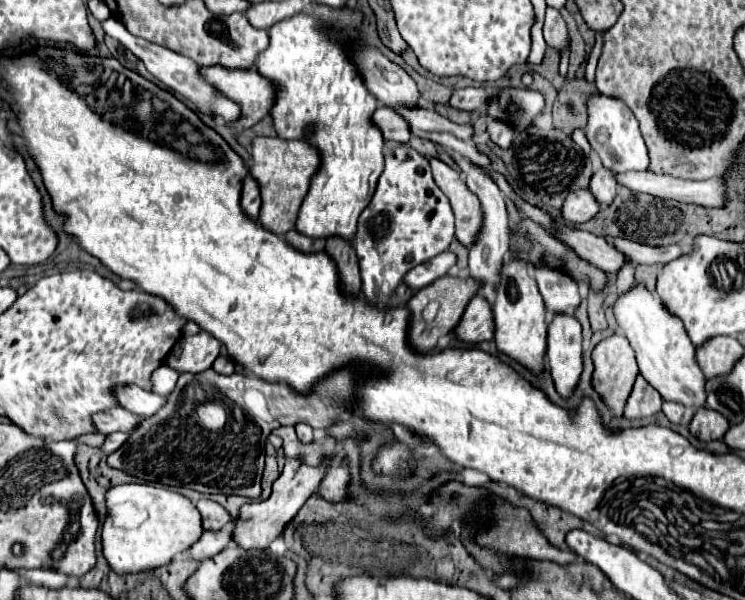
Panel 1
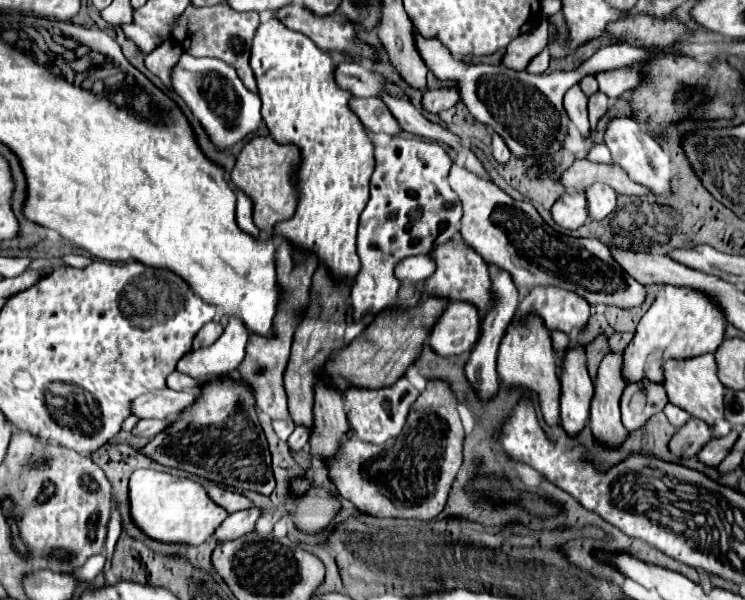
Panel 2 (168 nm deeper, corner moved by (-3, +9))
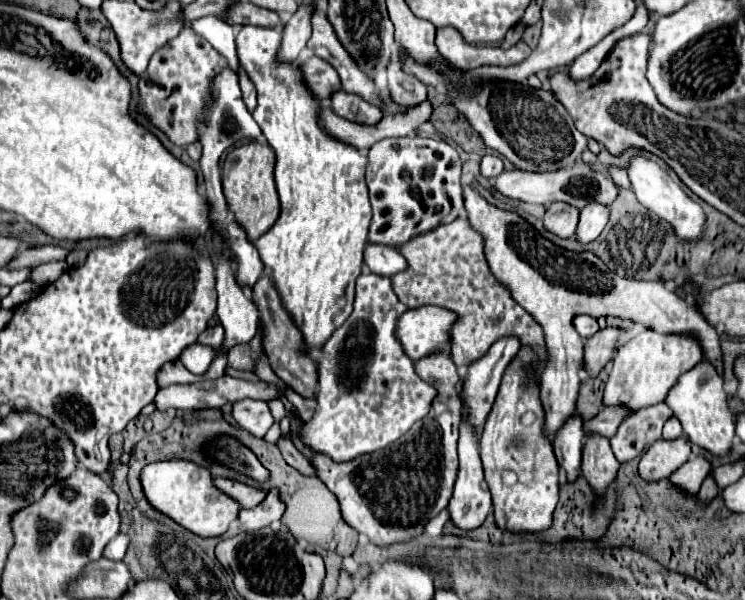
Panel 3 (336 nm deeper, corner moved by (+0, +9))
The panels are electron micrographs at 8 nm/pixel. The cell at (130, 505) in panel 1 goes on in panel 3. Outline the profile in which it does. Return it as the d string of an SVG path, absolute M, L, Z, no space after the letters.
M171 458L147 464L141 472L141 484L147 500L159 512L167 514L177 524L201 538L225 534L231 522L237 520L237 514L241 510L237 500L233 500L213 484L213 478L207 468L197 466L195 462L189 462L185 458Z

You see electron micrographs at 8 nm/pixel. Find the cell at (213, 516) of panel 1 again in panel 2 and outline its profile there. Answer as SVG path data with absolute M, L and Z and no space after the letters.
M212 484L208 490L208 496L212 498L214 504L218 504L220 508L224 508L228 514L232 512L238 512L238 510L244 510L250 506L250 500L240 496L240 494L234 494L234 492L228 492L228 490L222 490L220 486Z

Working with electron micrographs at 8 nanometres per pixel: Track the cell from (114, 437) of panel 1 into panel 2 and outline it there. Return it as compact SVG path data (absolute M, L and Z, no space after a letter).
M140 420L136 424L136 428L132 430L134 436L144 436L144 438L152 438L156 436L160 430L164 430L172 420Z

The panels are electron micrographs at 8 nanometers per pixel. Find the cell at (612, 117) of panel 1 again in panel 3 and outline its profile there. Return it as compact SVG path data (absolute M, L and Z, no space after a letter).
M635 156L631 160L631 166L629 166L627 172L629 172L629 178L631 178L633 192L635 192L637 200L649 212L653 212L655 216L659 216L661 220L665 220L673 228L675 238L685 240L685 242L699 242L699 240L703 240L703 230L705 230L705 212L703 212L703 208L697 202L693 202L679 188L679 184L675 184L669 178L669 174L665 170L661 170L653 160L645 160L641 156Z

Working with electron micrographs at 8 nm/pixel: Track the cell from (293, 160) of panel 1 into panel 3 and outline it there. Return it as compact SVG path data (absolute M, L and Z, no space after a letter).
M249 142L245 146L231 150L223 164L221 172L223 194L237 224L247 232L249 242L255 242L259 236L263 236L271 228L271 224L279 218L279 196L275 190L273 168L275 168L275 152L271 150L269 144L259 142Z

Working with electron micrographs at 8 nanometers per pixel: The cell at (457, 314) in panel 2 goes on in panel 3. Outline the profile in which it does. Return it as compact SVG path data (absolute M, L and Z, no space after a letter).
M421 306L397 318L395 338L411 360L421 360L439 348L449 348L447 332L453 324L455 314L437 306Z

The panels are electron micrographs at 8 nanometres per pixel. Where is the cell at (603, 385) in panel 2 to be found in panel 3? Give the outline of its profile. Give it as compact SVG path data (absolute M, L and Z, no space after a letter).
M603 436L585 438L581 474L597 498L605 496L605 490L613 484L617 470L619 470L619 464L611 452L609 440Z

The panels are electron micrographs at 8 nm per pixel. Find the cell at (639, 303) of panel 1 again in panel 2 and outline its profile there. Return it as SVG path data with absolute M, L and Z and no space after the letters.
M702 354L694 358L670 358L664 362L662 370L664 388L672 404L684 408L690 416L700 418L708 424L716 424L720 418L724 418L724 384L720 384L716 376L716 364L712 354Z

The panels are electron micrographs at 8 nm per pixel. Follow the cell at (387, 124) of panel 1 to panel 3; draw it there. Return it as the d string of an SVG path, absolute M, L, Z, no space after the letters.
M335 90L331 94L331 110L341 118L347 118L357 124L367 124L367 126L377 124L383 118L377 106L371 106L361 96L347 94L343 90Z

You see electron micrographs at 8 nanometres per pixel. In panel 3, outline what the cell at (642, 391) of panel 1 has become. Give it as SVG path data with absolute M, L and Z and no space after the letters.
M621 406L603 408L595 418L591 418L589 422L583 422L583 432L585 436L591 436L591 434L599 434L605 438L613 436L613 430L617 430L617 424L621 424L625 416L629 416L629 410Z

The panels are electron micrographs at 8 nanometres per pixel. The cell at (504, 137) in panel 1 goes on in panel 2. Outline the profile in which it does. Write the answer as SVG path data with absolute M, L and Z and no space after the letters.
M492 134L492 154L498 162L508 162L508 158L512 156L512 152L504 144L504 140L500 140L498 134Z

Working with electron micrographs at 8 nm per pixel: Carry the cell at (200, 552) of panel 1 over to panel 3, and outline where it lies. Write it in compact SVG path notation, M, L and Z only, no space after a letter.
M271 488L267 498L259 506L255 506L251 510L243 508L239 512L239 520L241 520L243 528L247 528L247 530L261 530L261 528L269 526L271 522L281 520L283 512L285 512L285 504L279 498L279 488Z

